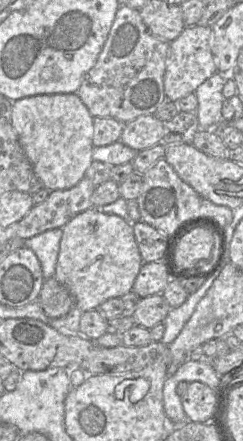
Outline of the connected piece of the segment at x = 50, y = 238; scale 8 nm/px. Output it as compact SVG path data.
M55 228L24 240L23 247L31 249L38 258L44 279L55 274L62 234L62 228Z

